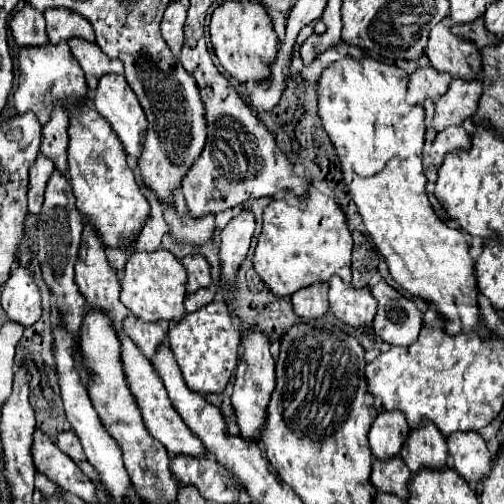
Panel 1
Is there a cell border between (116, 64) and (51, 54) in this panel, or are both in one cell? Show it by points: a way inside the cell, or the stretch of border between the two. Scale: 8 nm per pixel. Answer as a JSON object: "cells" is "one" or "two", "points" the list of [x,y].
{"cells":"two","points":[[68,42],[72,55],[78,60],[80,67],[83,69],[83,74],[89,87],[89,96],[92,99]]}

